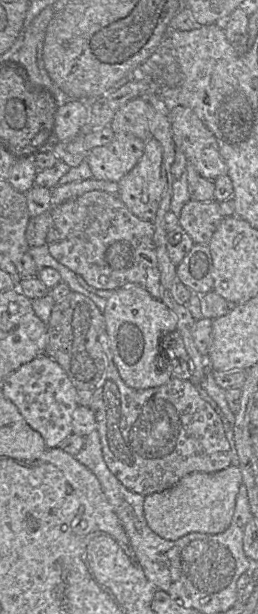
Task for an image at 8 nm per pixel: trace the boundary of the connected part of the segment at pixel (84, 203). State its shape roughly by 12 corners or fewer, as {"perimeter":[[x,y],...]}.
{"perimeter":[[118,195],[52,207],[45,245],[96,289],[160,299],[154,225]]}

